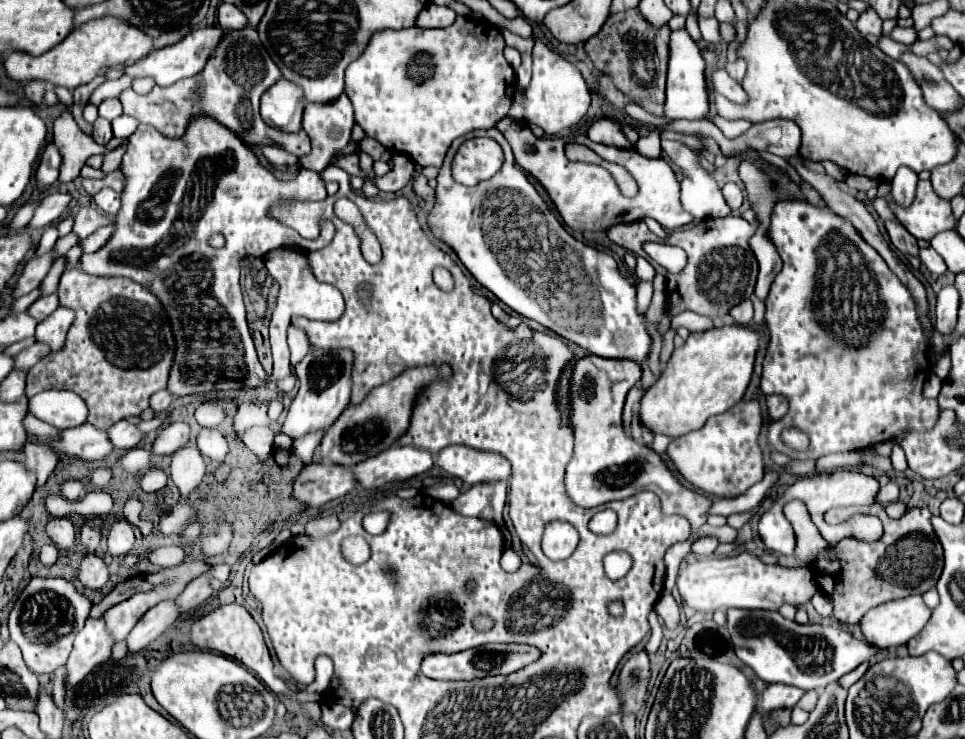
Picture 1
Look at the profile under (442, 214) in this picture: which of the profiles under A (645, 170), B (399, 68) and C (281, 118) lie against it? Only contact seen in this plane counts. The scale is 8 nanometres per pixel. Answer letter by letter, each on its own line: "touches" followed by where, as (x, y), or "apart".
A: touches (511, 149)
B: touches (448, 149)
C: apart

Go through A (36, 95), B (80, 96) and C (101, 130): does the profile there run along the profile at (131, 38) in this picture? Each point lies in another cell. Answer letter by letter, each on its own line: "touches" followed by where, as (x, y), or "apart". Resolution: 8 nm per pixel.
A: touches (37, 79)
B: touches (88, 82)
C: apart

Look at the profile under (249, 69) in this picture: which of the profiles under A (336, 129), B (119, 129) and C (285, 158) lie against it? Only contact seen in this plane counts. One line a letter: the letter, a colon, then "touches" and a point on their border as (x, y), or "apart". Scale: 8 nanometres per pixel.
A: touches (310, 142)
B: touches (133, 117)
C: touches (283, 149)

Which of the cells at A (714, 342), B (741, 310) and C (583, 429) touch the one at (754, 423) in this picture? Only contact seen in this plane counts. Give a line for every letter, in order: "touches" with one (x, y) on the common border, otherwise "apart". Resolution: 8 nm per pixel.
A: touches (709, 418)
B: apart
C: touches (703, 492)

